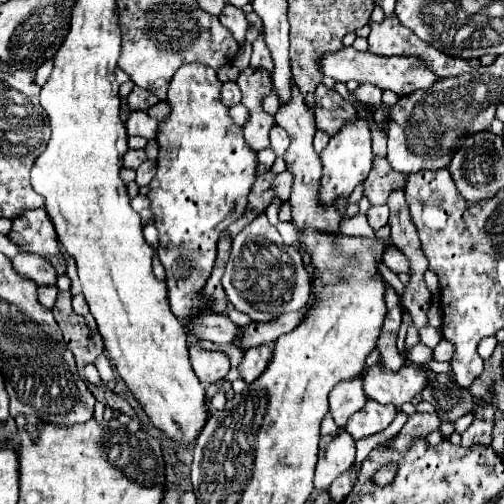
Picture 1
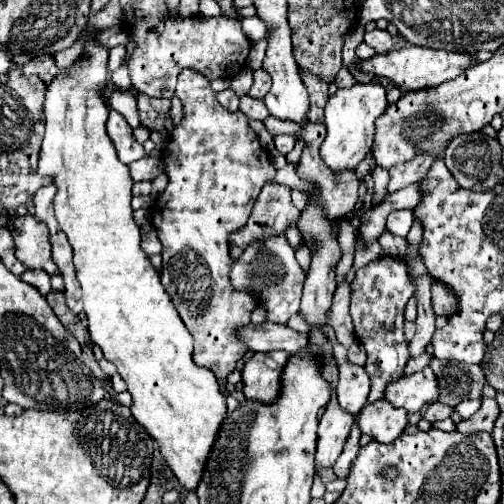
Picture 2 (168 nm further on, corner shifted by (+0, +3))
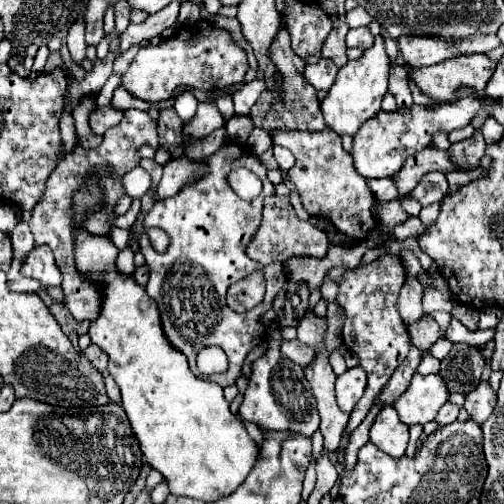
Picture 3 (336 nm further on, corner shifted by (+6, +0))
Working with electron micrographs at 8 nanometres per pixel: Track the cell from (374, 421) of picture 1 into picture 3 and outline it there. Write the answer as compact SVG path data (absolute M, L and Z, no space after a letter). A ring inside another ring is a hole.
M389 405L381 409L369 429L371 443L375 443L381 451L393 457L405 455L407 443L409 443L409 427L399 421L395 409Z

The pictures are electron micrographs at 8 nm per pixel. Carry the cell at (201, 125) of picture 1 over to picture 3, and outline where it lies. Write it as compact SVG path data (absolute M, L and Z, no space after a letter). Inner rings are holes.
M223 145L219 151L215 151L215 155L207 157L205 163L207 171L203 177L185 185L177 195L157 201L143 221L147 229L159 227L169 235L167 251L157 253L147 233L141 235L139 247L149 267L149 283L145 289L149 297L153 297L159 305L165 335L177 349L181 349L187 355L189 367L197 377L227 387L233 385L235 379L241 375L241 365L247 353L265 339L265 329L257 319L267 309L271 309L275 295L281 291L287 279L283 265L271 263L267 267L267 275L263 275L267 287L263 303L259 303L247 313L233 313L225 305L225 293L229 285L263 269L245 255L245 245L249 243L249 237L253 237L257 225L261 223L261 201L267 195L273 195L275 187L267 179L267 167L243 145ZM239 167L253 171L263 181L263 191L253 201L241 199L227 183L227 175ZM197 269L203 269L203 273L195 273ZM209 345L217 345L225 351L229 359L227 371L213 375L203 375L197 371L195 357L203 347Z

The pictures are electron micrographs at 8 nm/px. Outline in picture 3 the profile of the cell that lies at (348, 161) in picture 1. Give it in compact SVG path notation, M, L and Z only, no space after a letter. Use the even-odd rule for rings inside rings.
M377 35L373 49L367 49L361 59L349 61L345 67L339 69L333 87L321 101L321 113L325 125L339 137L343 135L353 137L357 129L363 125L363 121L375 117L381 111L381 101L383 95L387 93L387 77L389 77L389 57L383 47L383 37Z

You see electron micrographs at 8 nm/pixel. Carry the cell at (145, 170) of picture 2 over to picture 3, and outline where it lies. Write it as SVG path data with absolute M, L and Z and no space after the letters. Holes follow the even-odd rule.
M135 167L135 169L125 173L123 185L125 185L125 191L129 197L141 197L149 189L151 177L143 167Z

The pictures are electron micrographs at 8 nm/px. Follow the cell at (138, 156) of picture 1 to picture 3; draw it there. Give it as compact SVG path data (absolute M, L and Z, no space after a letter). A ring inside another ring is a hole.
M99 107L89 115L89 125L95 135L105 135L111 127L115 127L123 117L123 111L113 107Z

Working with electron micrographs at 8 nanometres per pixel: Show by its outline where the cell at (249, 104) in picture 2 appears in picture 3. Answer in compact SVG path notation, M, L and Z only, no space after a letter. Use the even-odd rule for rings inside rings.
M235 115L235 117L231 117L229 121L227 121L227 125L225 125L225 129L227 129L227 133L229 133L229 137L233 139L233 141L241 141L241 145L245 143L245 139L249 137L249 133L253 131L253 121L249 119L249 115Z

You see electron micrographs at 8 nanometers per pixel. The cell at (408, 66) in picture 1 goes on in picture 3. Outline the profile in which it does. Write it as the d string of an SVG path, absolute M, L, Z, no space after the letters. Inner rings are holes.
M473 53L473 55L459 55L459 57L447 59L437 65L429 65L429 67L409 67L407 77L409 77L409 81L413 81L417 85L417 89L423 95L427 95L435 101L449 101L449 99L453 99L453 93L459 87L473 87L473 89L477 89L477 93L481 93L481 89L485 89L489 77L493 75L493 69L495 69L495 61L491 61L487 55Z

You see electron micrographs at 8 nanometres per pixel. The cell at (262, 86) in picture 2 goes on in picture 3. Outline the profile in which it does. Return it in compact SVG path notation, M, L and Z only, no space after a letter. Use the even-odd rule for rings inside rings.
M253 79L249 83L243 83L239 91L233 93L233 103L235 103L235 113L237 115L247 115L253 103L259 99L259 95L265 91L265 81L263 79Z

